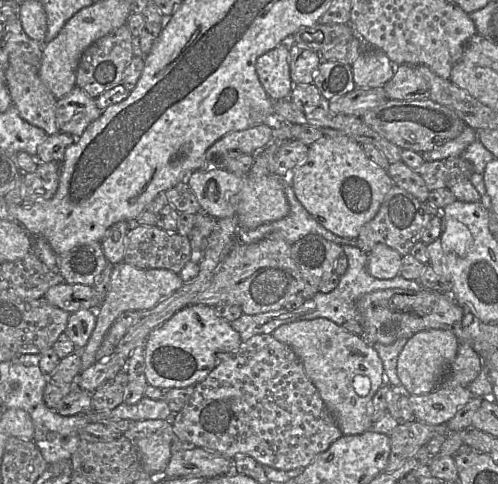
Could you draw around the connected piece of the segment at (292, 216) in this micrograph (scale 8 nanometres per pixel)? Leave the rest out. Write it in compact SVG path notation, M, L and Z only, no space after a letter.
M285 182L285 195L289 204L289 214L281 220L265 223L253 230L242 229L238 225L237 240L244 244L253 244L263 239L284 239L290 245L310 234L317 234L324 239L341 246L356 245L357 239L336 236L324 228L296 199L290 184Z

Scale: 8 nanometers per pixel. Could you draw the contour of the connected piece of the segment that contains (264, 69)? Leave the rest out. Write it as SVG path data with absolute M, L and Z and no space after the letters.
M280 44L259 56L255 68L261 85L273 101L289 99L294 84L290 76L288 45Z

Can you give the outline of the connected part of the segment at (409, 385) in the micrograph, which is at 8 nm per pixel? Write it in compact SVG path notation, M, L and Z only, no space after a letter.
M424 330L410 337L397 360L397 375L403 391L408 395L425 395L439 387L457 354L459 343L457 336L447 330Z

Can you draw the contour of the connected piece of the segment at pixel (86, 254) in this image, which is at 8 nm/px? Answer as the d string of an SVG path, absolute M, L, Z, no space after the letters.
M96 241L59 255L56 270L63 276L66 284L92 286L108 264L101 241Z

